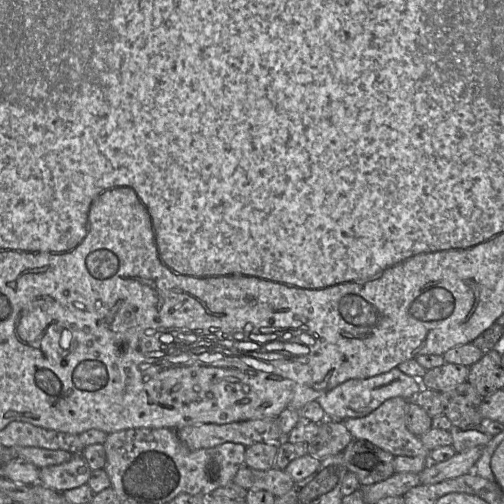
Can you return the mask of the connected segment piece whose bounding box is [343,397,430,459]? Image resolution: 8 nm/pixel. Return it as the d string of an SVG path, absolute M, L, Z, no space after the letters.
M393 397L383 402L370 414L343 421L353 439L367 440L375 446L391 453L393 456L409 456L430 459L430 451L424 446L420 437L409 431L406 425L406 411L410 400Z

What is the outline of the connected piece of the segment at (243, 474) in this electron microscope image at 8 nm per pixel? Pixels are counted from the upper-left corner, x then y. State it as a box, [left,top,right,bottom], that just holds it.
[233,465,295,497]

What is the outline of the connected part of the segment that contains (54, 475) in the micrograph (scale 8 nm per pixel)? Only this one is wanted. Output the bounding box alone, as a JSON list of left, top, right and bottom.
[38,454,92,493]

